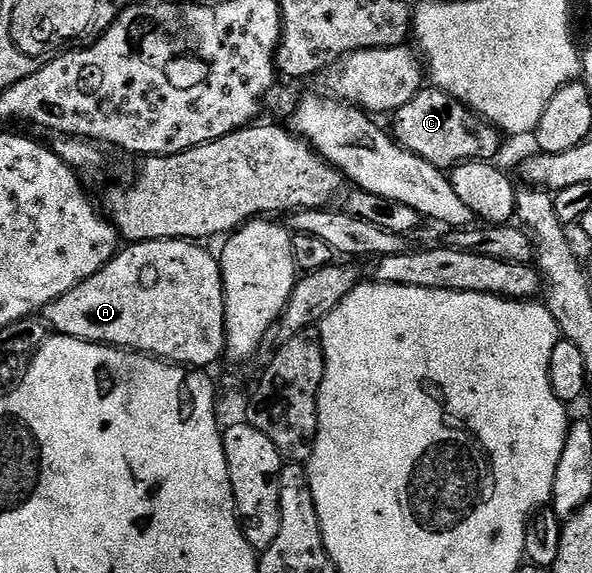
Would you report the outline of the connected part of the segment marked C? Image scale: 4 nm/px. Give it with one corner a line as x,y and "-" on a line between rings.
431,85
425,86
410,101
406,101
406,105
402,105
402,109
398,109
391,119
390,131
396,142
441,169
473,161
492,161
500,151
502,135
497,128
452,95

